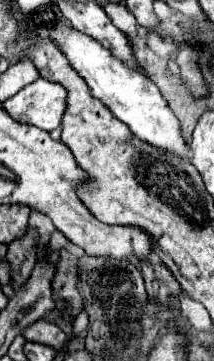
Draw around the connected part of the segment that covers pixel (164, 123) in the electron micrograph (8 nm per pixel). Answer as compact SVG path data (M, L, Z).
M58 22L50 28L50 40L60 48L60 52L64 52L70 68L74 68L78 76L88 84L90 94L100 100L118 120L128 124L128 128L138 138L150 142L156 148L164 148L166 152L178 154L184 160L190 160L190 146L180 134L178 118L172 114L166 100L160 96L160 90L150 78L146 78L140 70L126 66L122 60L112 56L112 52L108 52L100 42L92 40L84 32L74 30L66 22Z

